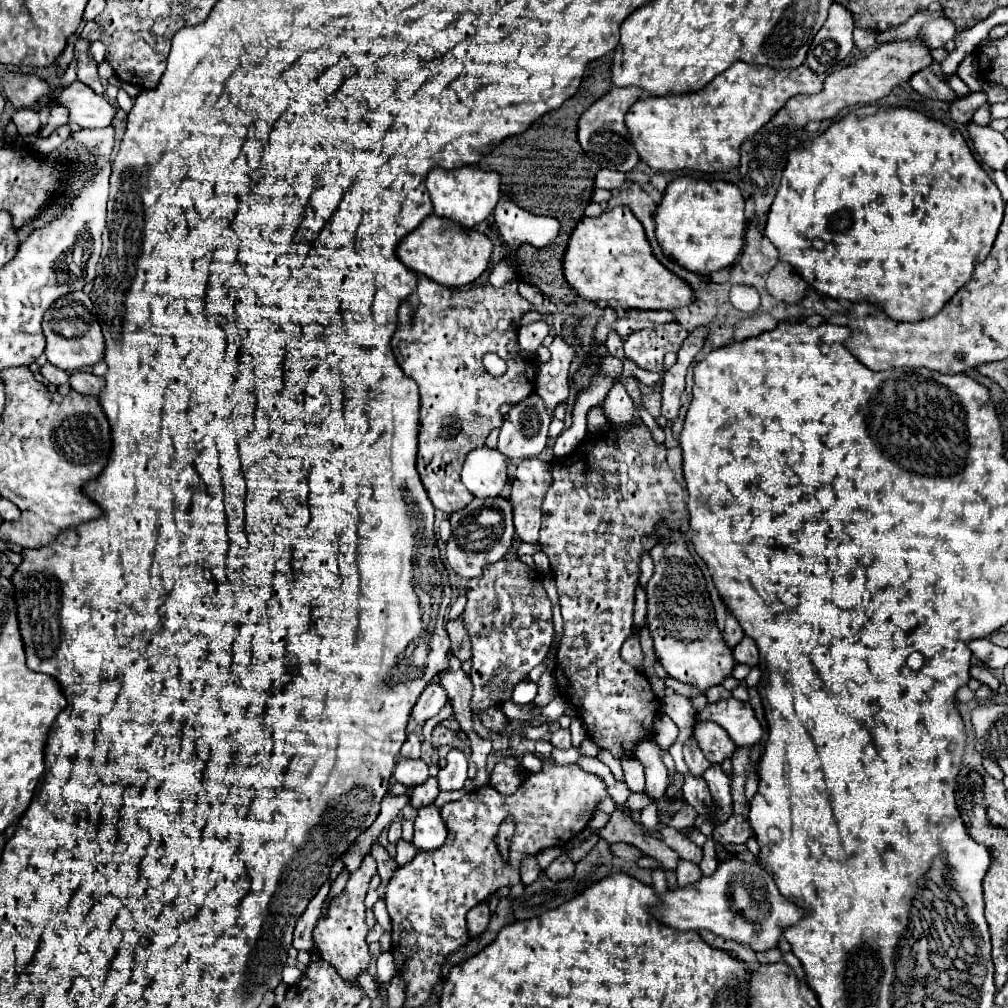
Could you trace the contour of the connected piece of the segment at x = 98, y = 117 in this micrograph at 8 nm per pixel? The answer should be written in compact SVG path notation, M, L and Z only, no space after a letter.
M70 84L64 88L58 102L68 108L70 122L80 124L82 128L106 128L116 116L116 106L84 84Z

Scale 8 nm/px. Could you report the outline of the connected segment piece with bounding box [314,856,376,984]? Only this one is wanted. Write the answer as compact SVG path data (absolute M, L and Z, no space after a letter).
M366 856L362 866L350 874L348 884L342 890L342 894L330 902L328 916L318 920L318 924L314 928L314 942L316 942L320 958L324 962L328 962L340 974L340 978L344 978L346 982L352 982L352 984L356 984L358 976L368 970L368 964L372 960L368 944L366 944L368 926L364 920L364 912L366 912L364 898L366 898L368 884L374 874L376 874L376 862L372 856Z

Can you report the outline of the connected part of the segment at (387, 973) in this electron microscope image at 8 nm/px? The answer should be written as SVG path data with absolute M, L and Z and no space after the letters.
M382 952L380 956L378 956L378 960L376 960L376 966L378 966L378 978L382 980L382 982L390 982L392 980L392 976L396 974L396 962L394 962L394 956L392 956L392 952Z

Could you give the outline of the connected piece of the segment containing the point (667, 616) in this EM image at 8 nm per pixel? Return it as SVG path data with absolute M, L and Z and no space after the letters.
M668 532L658 546L650 550L656 572L648 582L648 628L654 640L654 652L664 670L678 682L692 684L700 690L722 684L736 666L732 650L724 642L716 620L714 608L706 590L704 576L692 560L688 546L680 532Z

